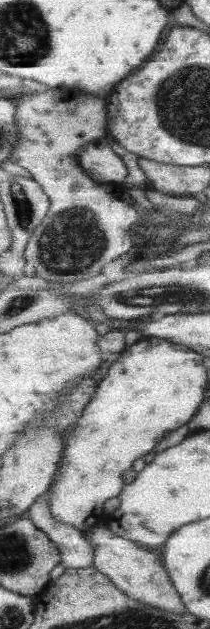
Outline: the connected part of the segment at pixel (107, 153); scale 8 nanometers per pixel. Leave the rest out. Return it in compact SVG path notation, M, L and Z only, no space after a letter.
M106 137L88 143L80 153L78 160L87 173L97 183L122 185L128 179L129 168L109 143Z

